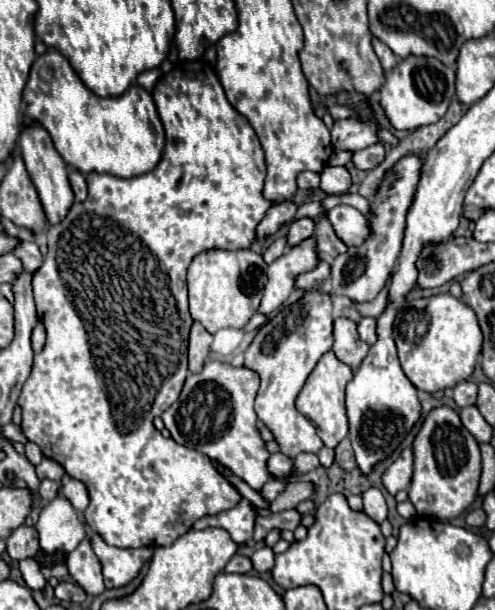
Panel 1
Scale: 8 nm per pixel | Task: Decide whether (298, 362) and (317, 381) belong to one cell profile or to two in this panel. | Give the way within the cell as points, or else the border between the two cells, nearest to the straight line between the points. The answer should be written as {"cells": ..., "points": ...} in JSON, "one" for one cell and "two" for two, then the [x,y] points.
{"cells":"two","points":[[319,436],[316,425],[297,411],[296,398],[301,392],[303,385],[305,385],[307,377],[317,366],[319,359],[327,351],[332,350]]}

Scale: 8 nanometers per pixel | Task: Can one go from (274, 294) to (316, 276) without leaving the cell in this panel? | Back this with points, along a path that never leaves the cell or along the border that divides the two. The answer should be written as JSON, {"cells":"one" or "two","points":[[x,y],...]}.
{"cells":"two","points":[[296,287],[297,277],[301,276],[301,273],[306,273],[309,272],[311,269],[314,269],[315,265],[317,265],[318,260],[321,257]]}

